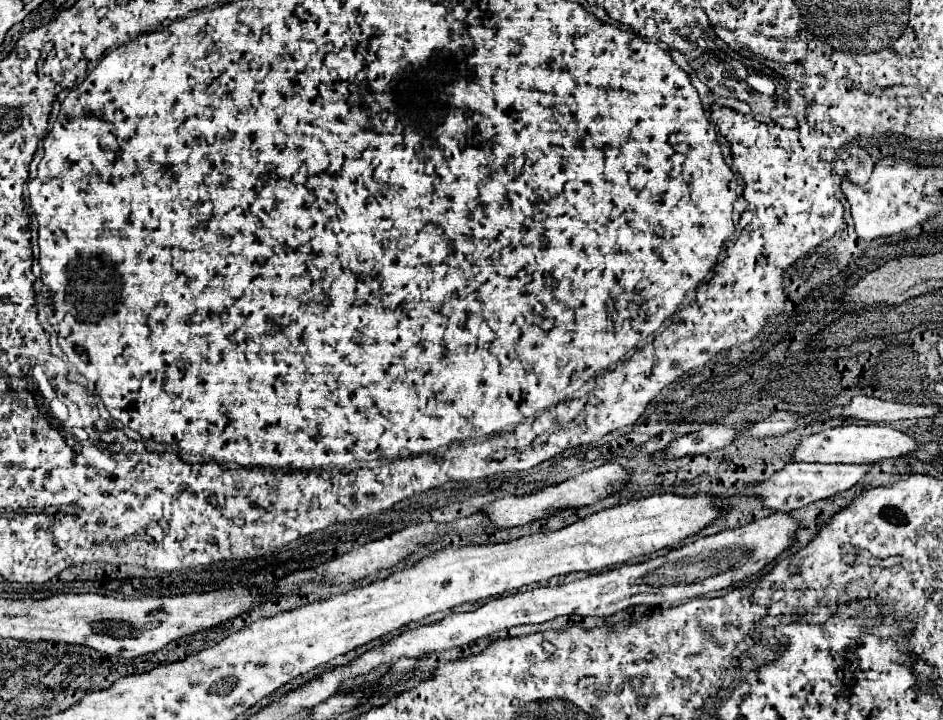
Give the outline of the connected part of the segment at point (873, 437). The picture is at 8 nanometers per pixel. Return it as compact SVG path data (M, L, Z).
M851 424L839 428L827 428L823 432L811 434L797 444L791 454L791 462L825 462L825 464L873 464L883 458L895 458L909 454L917 448L917 444L903 432L877 426L877 424Z

